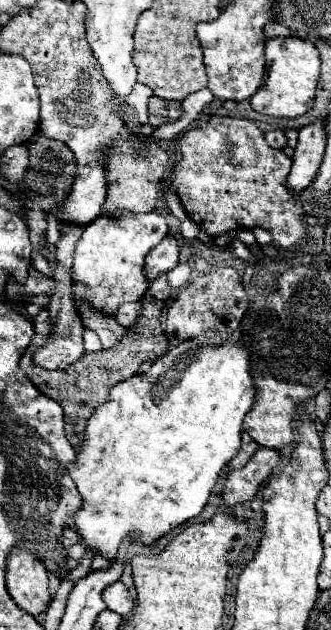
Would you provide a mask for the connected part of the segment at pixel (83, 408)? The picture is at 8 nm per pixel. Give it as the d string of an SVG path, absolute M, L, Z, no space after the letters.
M146 294L146 296L140 300L140 304L142 304L142 318L140 318L138 326L132 328L132 330L120 340L120 344L116 344L116 346L110 348L110 350L96 352L96 354L84 354L76 364L72 364L72 366L68 366L66 370L60 370L60 372L42 370L42 368L36 368L36 366L32 364L32 354L34 354L34 350L37 350L46 343L52 325L51 320L50 328L48 328L48 326L42 326L42 324L34 324L33 322L36 335L32 338L32 340L34 340L33 343L26 348L26 352L24 352L24 356L22 356L22 360L20 360L20 368L24 370L24 374L32 380L32 384L34 384L42 394L46 394L48 398L52 398L52 400L56 400L58 404L62 404L62 408L64 408L64 422L66 422L66 424L64 424L64 430L66 430L66 436L68 436L70 444L74 446L74 450L78 450L80 444L82 444L86 420L88 420L88 416L92 414L92 410L96 408L96 404L108 400L108 390L110 390L114 384L118 384L118 382L122 382L122 380L128 380L128 378L132 378L134 374L138 374L140 366L142 366L146 360L156 360L160 354L164 354L164 352L168 350L168 344L166 344L168 338L164 338L164 332L162 332L162 326L160 326L160 308L162 308L162 306L156 304L150 294Z

